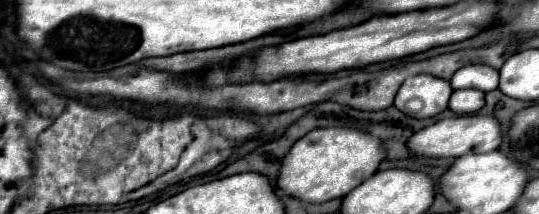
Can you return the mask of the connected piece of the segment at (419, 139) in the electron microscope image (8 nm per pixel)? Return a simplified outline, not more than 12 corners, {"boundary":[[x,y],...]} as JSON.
{"boundary":[[495,117],[441,119],[407,139],[421,157],[461,157],[501,145]]}

